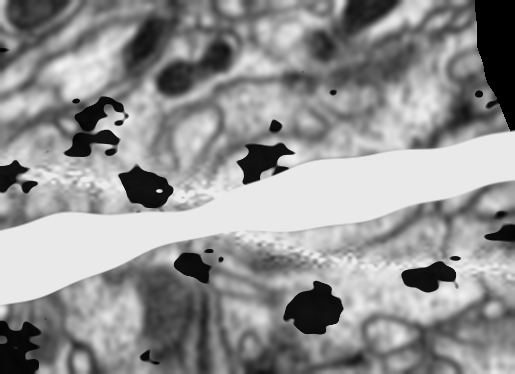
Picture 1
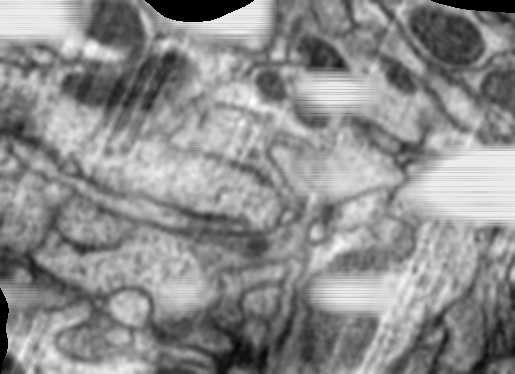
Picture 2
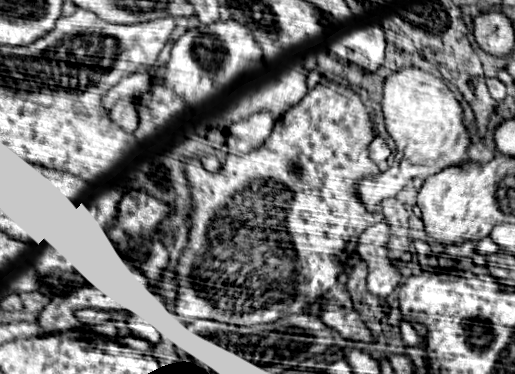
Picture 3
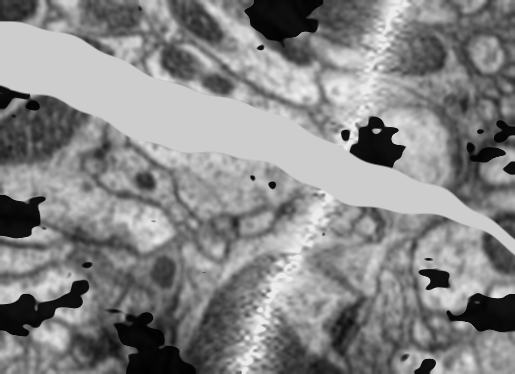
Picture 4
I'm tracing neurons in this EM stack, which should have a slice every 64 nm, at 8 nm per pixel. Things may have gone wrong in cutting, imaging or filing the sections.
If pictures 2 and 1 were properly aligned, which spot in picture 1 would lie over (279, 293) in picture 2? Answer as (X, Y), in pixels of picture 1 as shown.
(233, 305)

